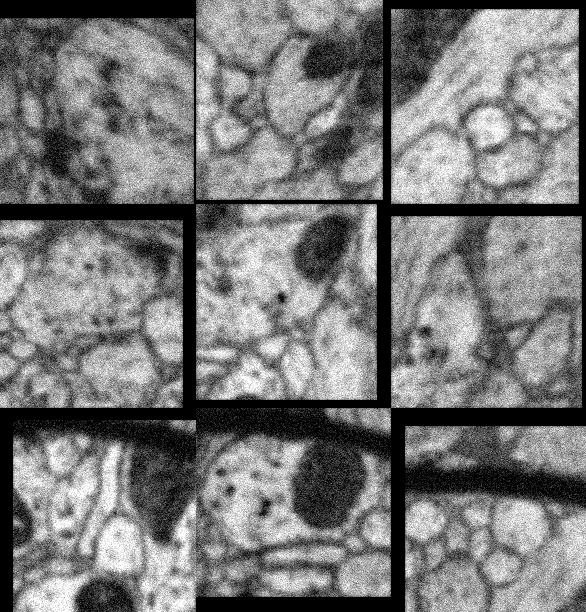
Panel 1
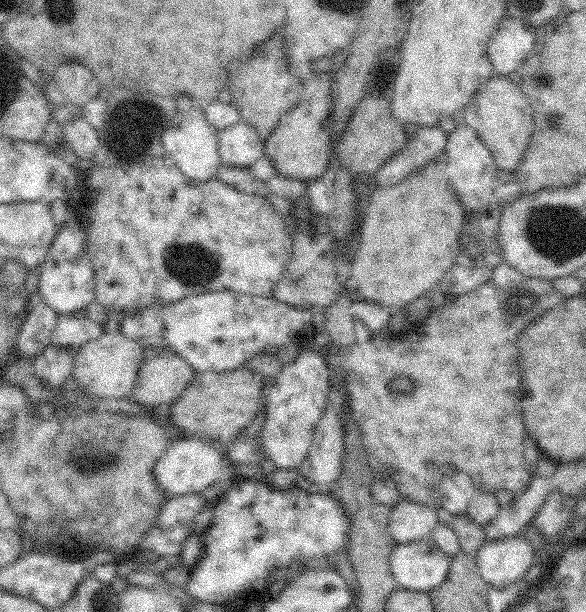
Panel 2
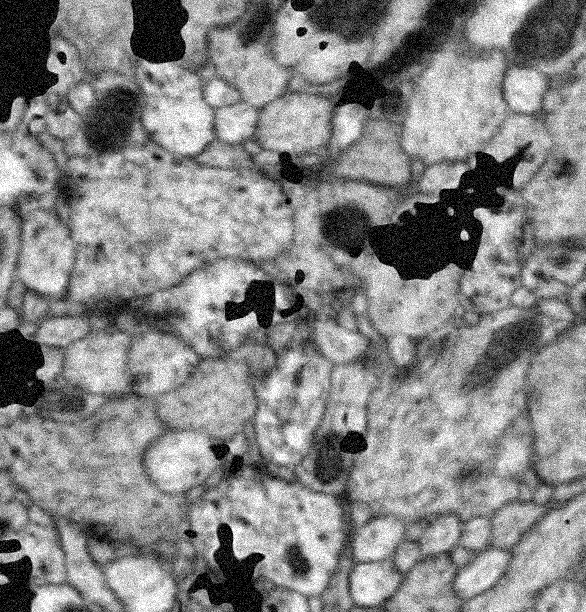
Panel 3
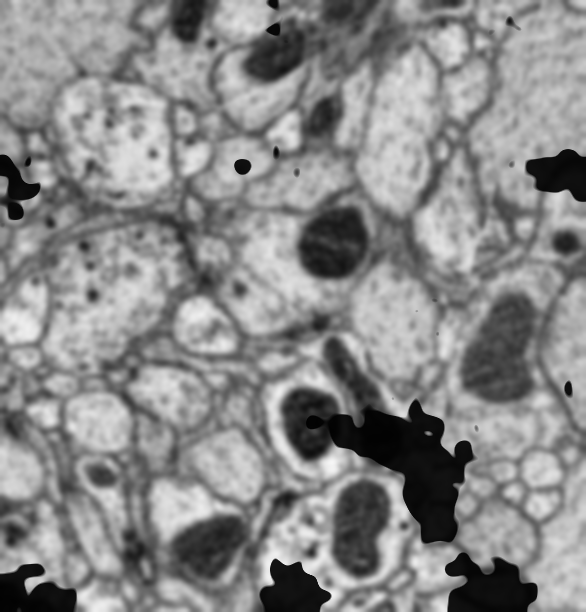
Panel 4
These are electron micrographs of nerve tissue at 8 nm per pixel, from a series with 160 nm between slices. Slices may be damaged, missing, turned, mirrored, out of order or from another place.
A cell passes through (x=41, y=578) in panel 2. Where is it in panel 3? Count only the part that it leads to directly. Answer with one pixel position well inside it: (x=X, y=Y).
(x=35, y=551)

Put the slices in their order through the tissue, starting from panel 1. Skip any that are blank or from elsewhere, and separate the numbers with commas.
1, 4, 3, 2

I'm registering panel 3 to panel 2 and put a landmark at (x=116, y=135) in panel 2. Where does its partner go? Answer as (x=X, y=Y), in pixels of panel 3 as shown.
(x=100, y=120)

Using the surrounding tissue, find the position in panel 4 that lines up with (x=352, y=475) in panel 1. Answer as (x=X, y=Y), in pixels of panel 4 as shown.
(x=383, y=510)

